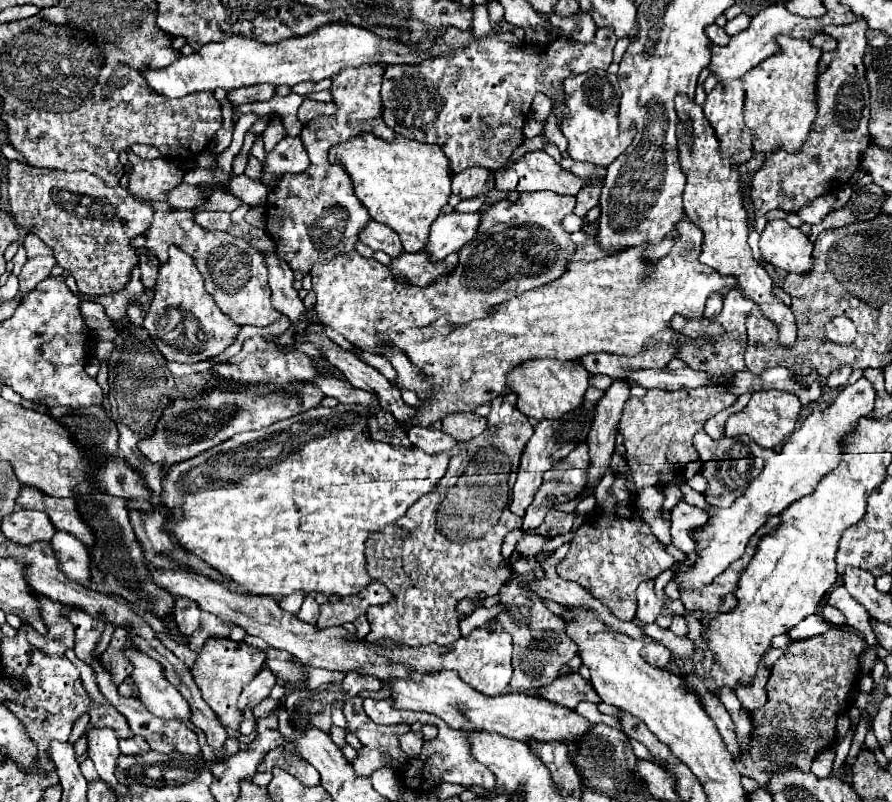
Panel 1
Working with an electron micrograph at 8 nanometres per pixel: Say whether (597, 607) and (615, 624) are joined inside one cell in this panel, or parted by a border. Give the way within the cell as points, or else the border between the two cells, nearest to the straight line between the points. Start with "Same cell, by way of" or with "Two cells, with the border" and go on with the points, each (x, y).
Same cell, by way of (605, 615)

